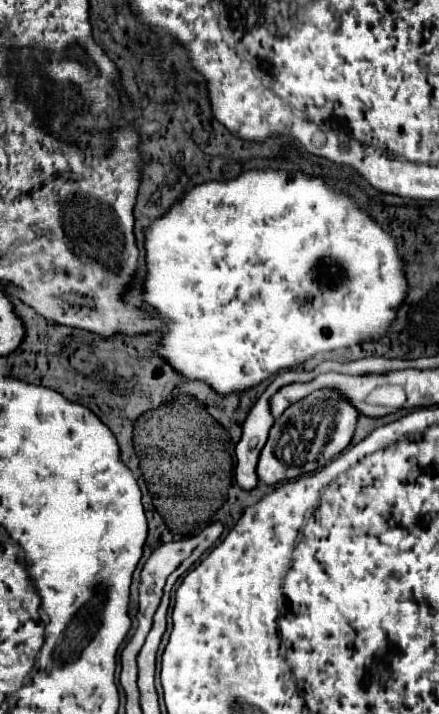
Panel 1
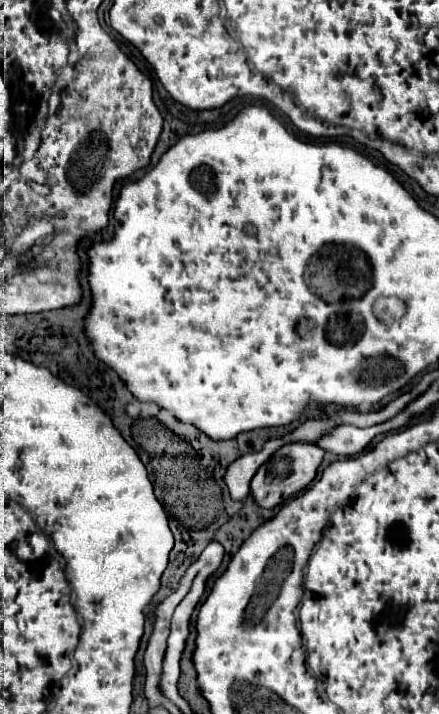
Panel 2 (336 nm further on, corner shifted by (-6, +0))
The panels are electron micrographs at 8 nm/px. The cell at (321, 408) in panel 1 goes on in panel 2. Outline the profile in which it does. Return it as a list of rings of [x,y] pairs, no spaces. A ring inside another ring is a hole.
[[[288,443],[280,447],[252,477],[250,489],[252,489],[254,501],[264,509],[274,509],[276,505],[280,505],[280,501],[286,501],[288,497],[296,495],[316,477],[316,469],[320,467],[322,457],[324,457],[324,451],[314,443]]]

